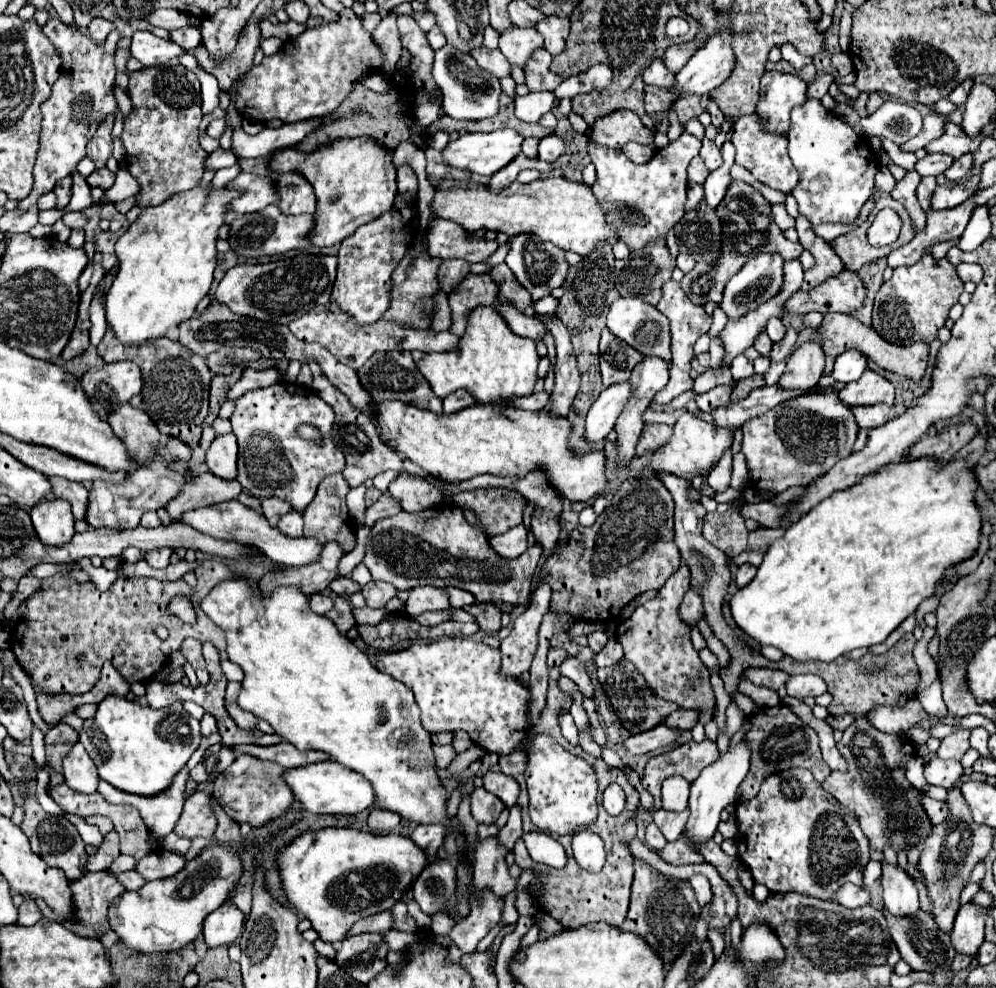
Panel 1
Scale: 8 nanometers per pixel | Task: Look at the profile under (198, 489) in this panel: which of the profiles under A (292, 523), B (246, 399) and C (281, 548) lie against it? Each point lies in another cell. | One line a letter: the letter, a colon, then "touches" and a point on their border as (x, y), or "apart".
A: apart
B: touches (240, 484)
C: touches (206, 506)

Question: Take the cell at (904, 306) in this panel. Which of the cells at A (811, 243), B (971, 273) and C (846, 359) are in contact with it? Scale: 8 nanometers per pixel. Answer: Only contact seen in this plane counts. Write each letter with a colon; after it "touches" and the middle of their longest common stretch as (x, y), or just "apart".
A: apart
B: touches (958, 274)
C: apart

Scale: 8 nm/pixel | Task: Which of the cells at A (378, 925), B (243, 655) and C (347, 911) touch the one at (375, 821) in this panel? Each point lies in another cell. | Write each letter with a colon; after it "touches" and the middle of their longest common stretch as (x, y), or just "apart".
A: apart
B: touches (389, 809)
C: touches (381, 833)

